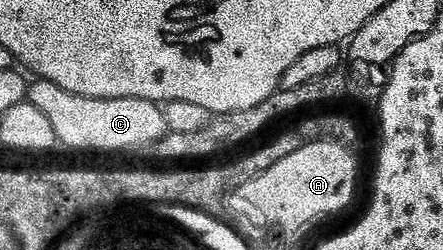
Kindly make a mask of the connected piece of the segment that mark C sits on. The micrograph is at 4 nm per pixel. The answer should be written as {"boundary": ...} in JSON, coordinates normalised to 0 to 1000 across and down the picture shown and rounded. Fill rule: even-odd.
{"boundary":[[[81,320],[65,340],[61,408],[77,416],[122,512],[122,544],[138,588],[156,584],[163,600],[307,600],[314,584],[350,588],[379,536],[379,500],[370,460],[370,424],[321,400],[318,392],[205,392],[149,368],[113,320]]]}

